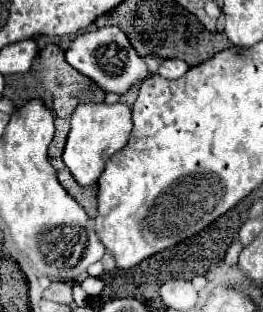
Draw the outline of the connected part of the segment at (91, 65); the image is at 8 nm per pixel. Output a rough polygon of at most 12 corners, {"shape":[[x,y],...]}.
{"shape":[[117,26],[81,32],[67,62],[125,94],[147,66]]}

